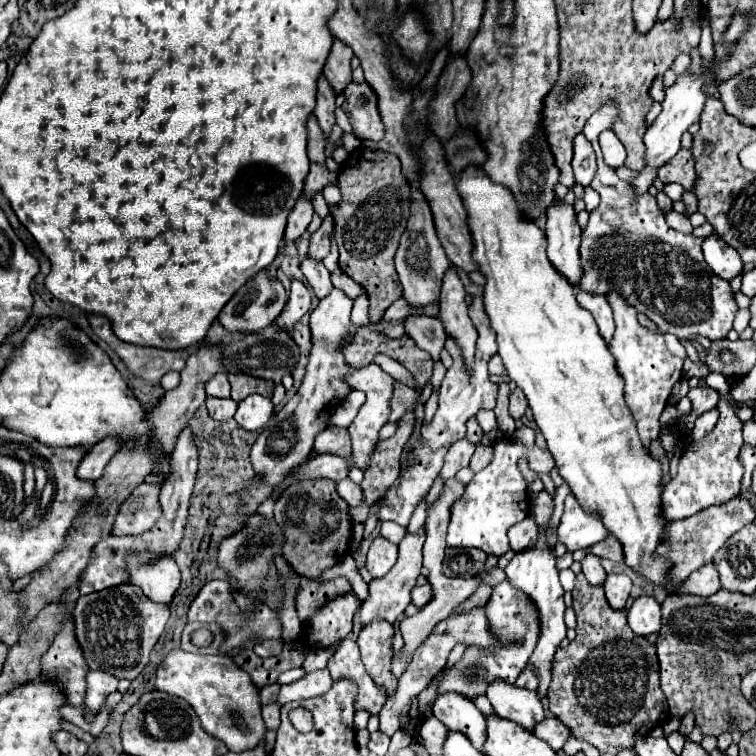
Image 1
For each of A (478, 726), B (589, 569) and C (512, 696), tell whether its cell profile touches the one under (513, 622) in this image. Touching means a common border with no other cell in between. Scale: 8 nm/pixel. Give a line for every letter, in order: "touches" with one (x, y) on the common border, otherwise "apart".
A: touches (457, 693)
B: apart
C: touches (497, 678)

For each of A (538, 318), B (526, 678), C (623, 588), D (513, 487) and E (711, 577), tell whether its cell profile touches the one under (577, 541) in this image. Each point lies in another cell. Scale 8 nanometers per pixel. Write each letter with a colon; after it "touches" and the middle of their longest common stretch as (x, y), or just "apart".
A: touches (590, 513)
B: apart
C: apart
D: apart
E: apart

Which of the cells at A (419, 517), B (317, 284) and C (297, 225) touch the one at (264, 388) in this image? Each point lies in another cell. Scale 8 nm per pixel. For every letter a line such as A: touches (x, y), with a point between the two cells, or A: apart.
A: apart
B: apart
C: apart

